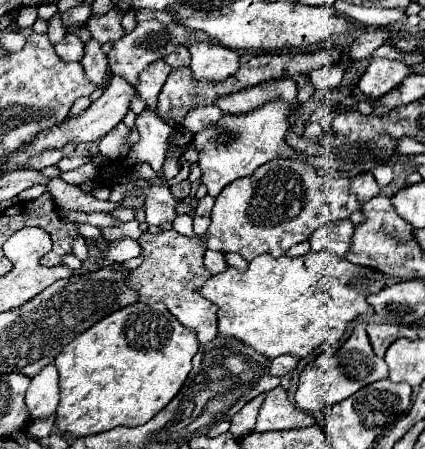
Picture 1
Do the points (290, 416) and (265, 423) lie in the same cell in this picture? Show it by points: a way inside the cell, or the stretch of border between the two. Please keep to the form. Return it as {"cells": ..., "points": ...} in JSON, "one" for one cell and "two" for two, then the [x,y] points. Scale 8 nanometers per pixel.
{"cells":"one","points":[[268,425]]}

